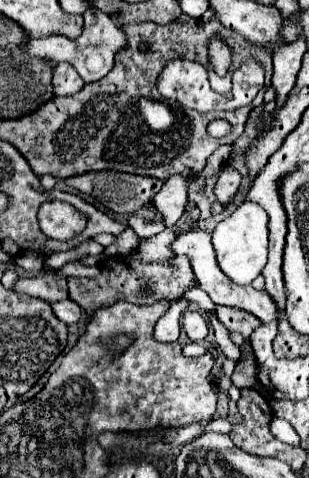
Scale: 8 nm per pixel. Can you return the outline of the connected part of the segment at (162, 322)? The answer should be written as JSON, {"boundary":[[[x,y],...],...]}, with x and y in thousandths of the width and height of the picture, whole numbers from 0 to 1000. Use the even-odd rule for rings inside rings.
{"boundary":[[[583,628],[544,644],[544,653],[505,674],[498,682],[498,711],[505,715],[570,715],[583,703],[583,665],[608,644],[608,628]]]}

